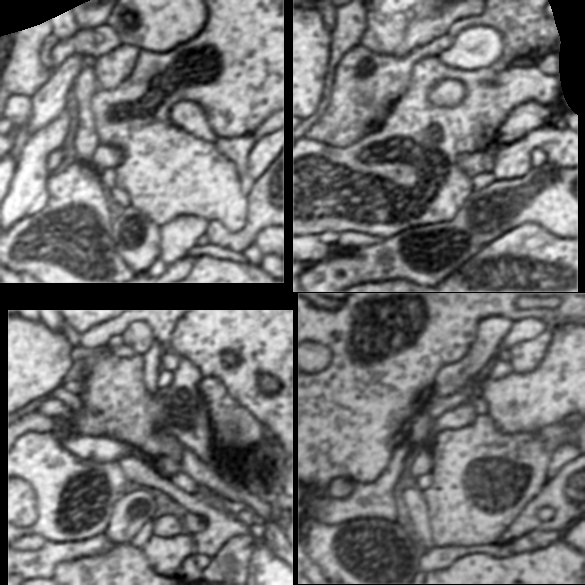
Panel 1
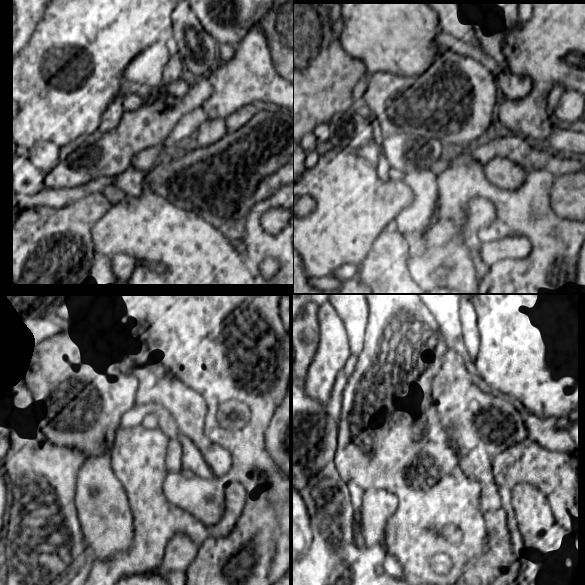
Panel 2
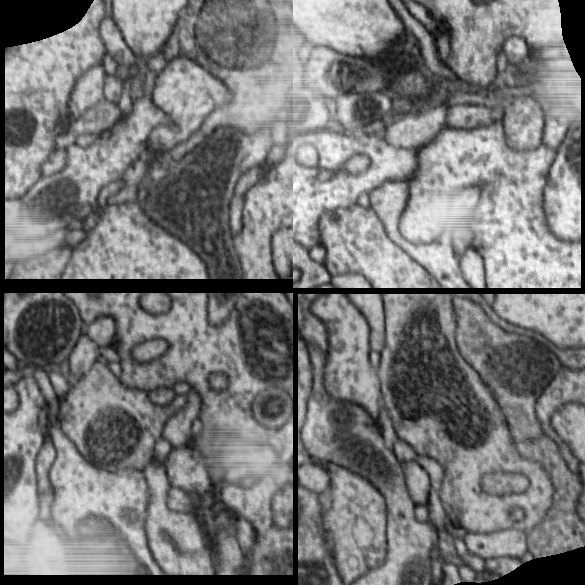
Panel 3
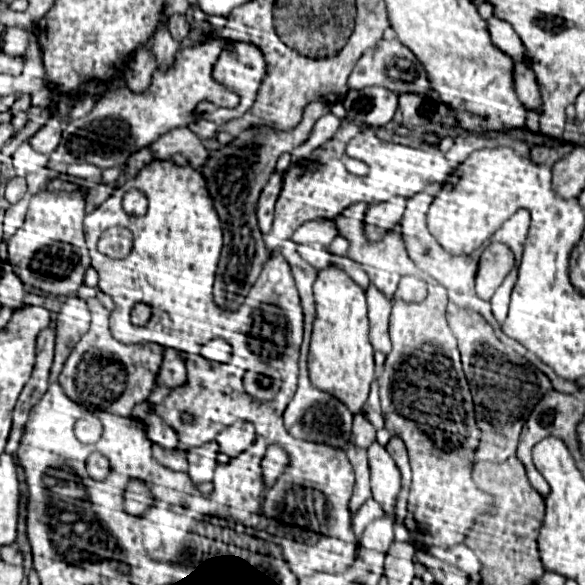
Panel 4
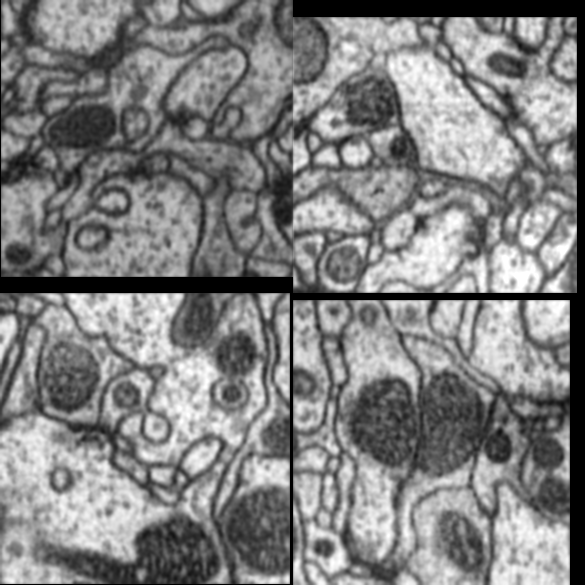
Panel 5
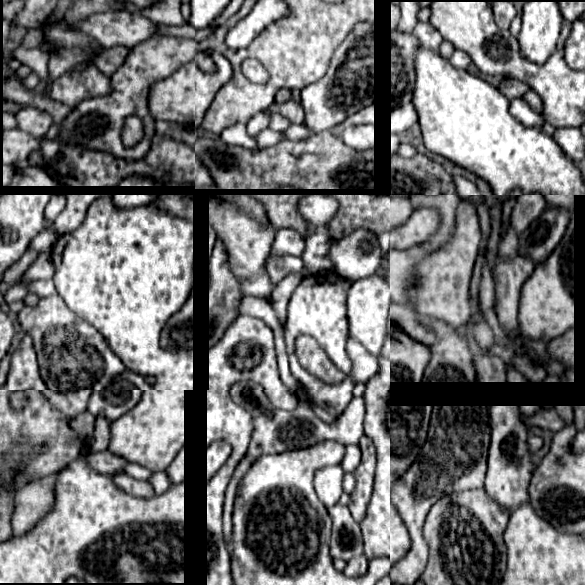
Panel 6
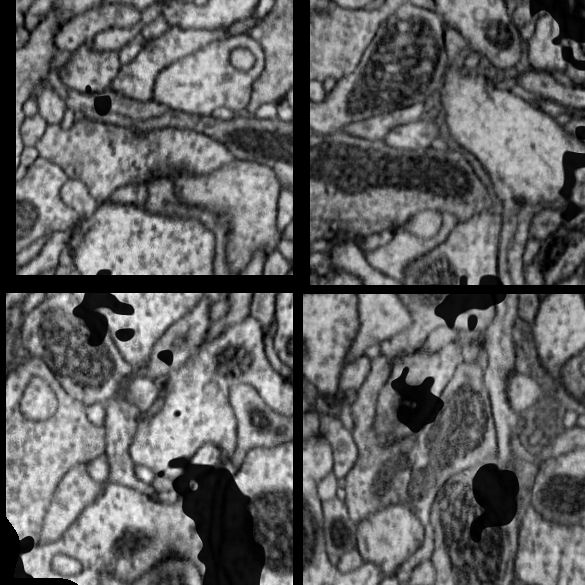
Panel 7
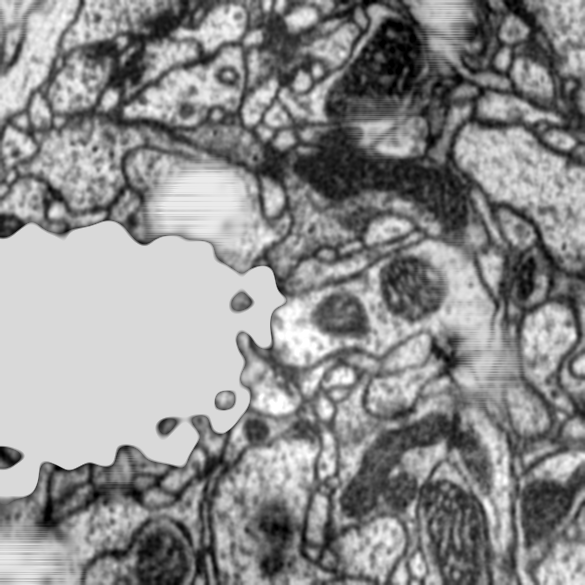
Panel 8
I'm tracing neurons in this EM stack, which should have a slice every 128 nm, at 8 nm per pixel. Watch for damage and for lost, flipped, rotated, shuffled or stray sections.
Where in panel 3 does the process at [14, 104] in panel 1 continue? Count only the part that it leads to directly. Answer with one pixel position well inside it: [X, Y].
[515, 50]

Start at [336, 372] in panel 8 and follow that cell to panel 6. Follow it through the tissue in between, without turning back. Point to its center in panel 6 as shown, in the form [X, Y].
[364, 366]

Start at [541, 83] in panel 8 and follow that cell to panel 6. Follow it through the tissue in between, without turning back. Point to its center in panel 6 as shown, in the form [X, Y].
[542, 19]

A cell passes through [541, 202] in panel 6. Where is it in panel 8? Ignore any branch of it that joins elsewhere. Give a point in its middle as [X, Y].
[520, 233]

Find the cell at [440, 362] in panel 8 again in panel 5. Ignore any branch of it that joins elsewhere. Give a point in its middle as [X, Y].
[378, 416]

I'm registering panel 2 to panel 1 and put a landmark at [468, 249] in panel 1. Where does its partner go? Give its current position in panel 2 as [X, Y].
[300, 474]

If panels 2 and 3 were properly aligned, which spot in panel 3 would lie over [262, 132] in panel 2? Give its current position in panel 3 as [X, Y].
[218, 142]

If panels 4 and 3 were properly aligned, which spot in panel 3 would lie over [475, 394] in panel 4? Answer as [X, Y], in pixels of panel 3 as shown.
[478, 377]

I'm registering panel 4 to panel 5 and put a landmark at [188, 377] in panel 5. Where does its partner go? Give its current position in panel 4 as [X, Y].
[217, 362]

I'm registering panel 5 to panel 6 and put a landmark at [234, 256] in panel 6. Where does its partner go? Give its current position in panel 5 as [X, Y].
[222, 241]

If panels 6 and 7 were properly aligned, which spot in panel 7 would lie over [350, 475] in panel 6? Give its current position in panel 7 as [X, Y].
[349, 476]

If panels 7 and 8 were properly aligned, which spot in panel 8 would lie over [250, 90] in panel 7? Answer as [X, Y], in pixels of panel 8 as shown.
[235, 108]

